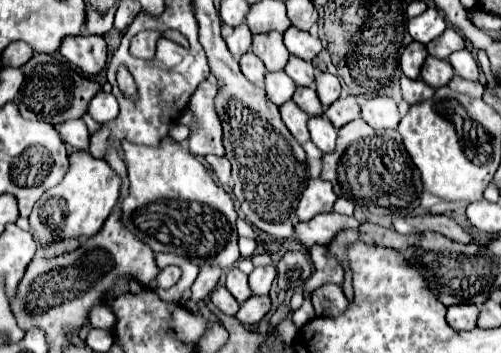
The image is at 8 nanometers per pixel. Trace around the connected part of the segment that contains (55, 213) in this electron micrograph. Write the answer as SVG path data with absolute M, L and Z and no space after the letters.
M73 152L69 156L69 170L63 176L63 180L43 192L43 196L35 202L33 212L29 216L35 240L39 242L53 242L59 238L71 238L71 236L95 236L101 228L107 216L111 214L113 206L119 200L121 190L121 178L113 172L113 168L101 160L91 156L91 152Z

